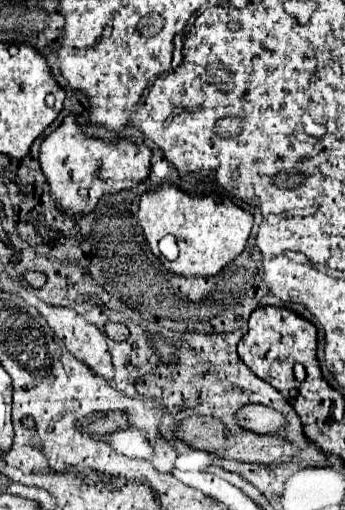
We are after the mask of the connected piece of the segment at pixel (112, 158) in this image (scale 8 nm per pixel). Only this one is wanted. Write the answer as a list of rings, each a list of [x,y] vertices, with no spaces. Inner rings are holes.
[[[74,113],[64,117],[62,125],[52,131],[40,147],[40,165],[50,183],[54,201],[70,213],[88,213],[104,193],[136,187],[150,173],[150,157],[150,147],[134,145],[130,139],[118,139],[112,143],[84,135]]]

